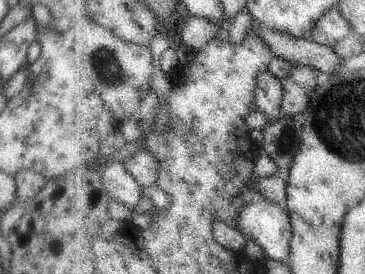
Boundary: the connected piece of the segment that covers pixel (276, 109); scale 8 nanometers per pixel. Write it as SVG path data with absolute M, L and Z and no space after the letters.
M269 70L258 77L258 91L256 103L258 110L265 113L273 122L284 117L283 103L286 97L284 81L278 79Z

